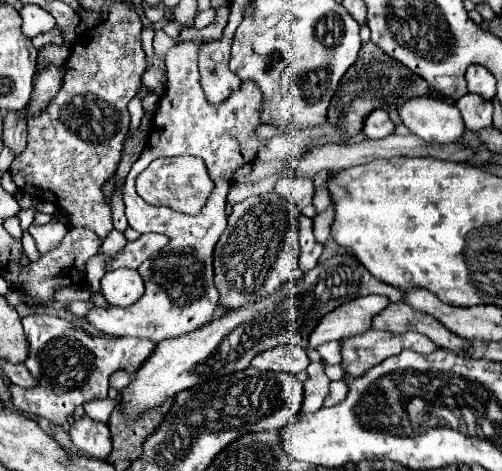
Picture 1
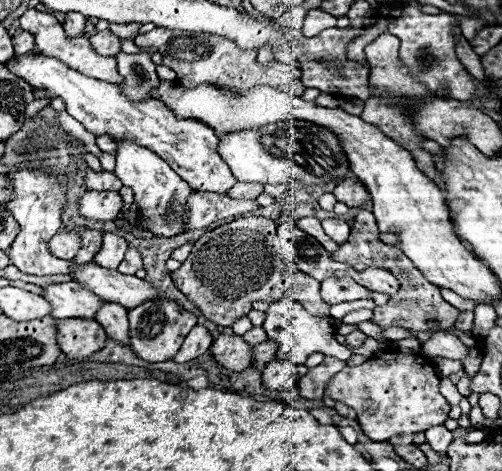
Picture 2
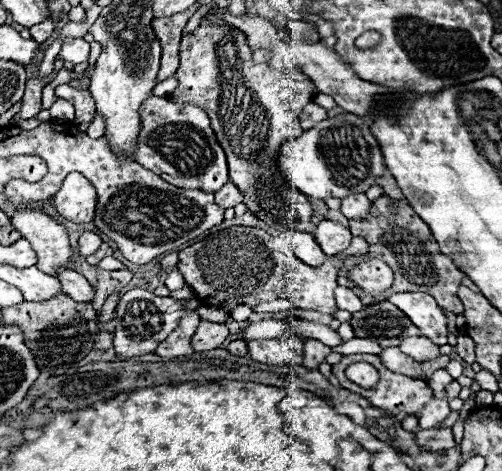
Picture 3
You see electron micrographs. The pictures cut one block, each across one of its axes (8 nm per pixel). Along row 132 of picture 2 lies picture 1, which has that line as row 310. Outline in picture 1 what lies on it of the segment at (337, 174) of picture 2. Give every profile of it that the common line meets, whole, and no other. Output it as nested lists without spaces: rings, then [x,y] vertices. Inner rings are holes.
[[[340,252],[324,262],[318,262],[314,270],[304,272],[298,280],[288,280],[272,296],[266,296],[256,304],[230,310],[222,318],[212,320],[190,334],[158,342],[156,352],[152,352],[152,356],[144,362],[144,368],[140,368],[134,380],[122,390],[122,408],[128,418],[138,418],[144,410],[158,406],[162,400],[176,396],[180,390],[248,368],[250,360],[260,352],[280,344],[298,344],[308,348],[308,338],[324,314],[336,310],[348,300],[368,294],[382,294],[392,302],[404,300],[404,292],[376,280],[350,252]]]

